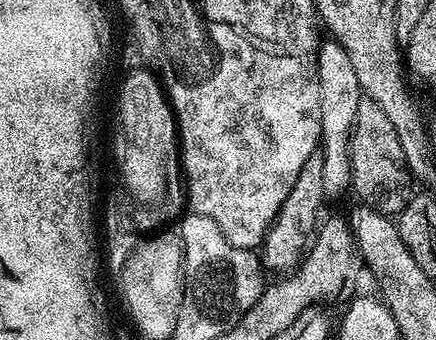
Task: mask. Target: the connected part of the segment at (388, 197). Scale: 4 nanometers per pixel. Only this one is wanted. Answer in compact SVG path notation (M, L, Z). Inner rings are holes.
M361 98L358 102L358 114L352 127L352 187L351 191L361 205L372 208L375 212L395 218L400 215L408 201L414 195L414 177L408 171L402 142L398 142L398 130L394 130L394 122L386 118L386 110L378 106L378 102Z

